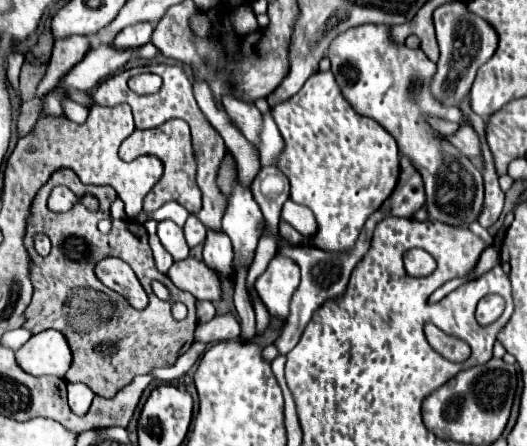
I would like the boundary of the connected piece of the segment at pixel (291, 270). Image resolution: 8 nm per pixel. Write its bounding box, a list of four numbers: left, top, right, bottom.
[256,254,298,318]

